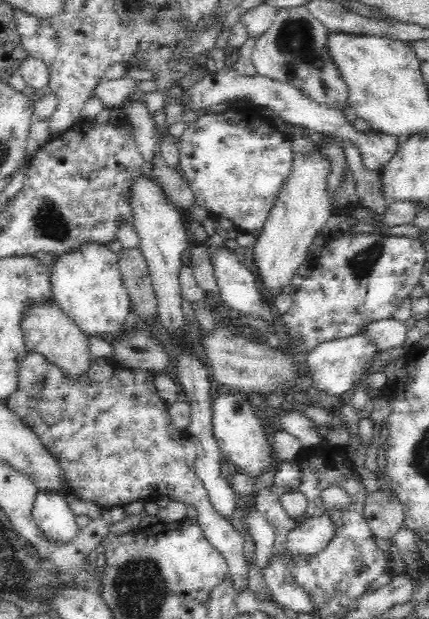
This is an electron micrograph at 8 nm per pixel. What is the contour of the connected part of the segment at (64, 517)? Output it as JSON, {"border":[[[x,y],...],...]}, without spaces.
{"border":[[[38,491],[32,503],[32,517],[37,526],[50,540],[70,541],[76,533],[78,526],[64,496],[51,491]]]}

